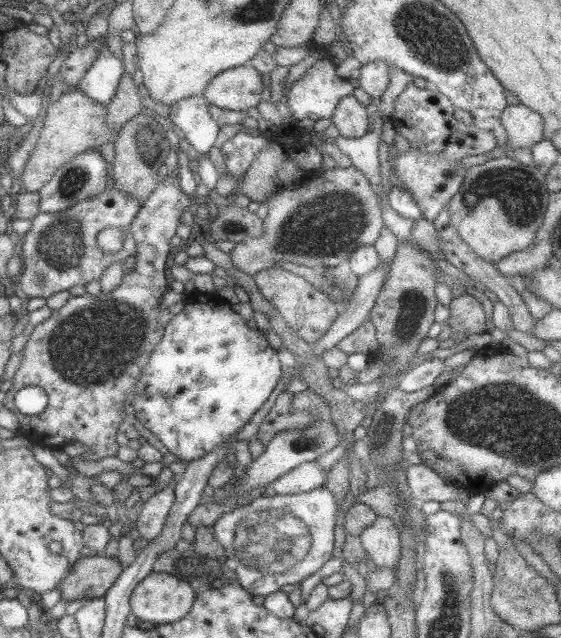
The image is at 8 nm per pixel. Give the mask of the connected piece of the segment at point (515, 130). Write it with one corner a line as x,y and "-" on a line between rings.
521,103
507,105
500,114
500,123
506,132
507,148
532,147
544,138
540,114

